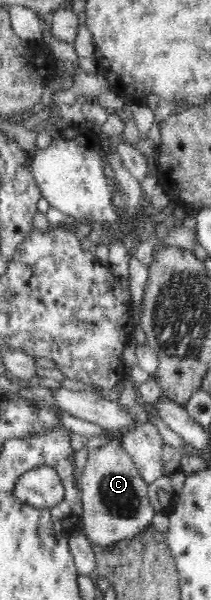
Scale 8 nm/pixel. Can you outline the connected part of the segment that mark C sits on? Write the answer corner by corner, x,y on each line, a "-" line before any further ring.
112,443
100,446
88,454
85,465
81,477
81,519
83,532
91,544
105,548
114,547
120,541
152,527
157,513
151,505
149,485
142,480
126,450

